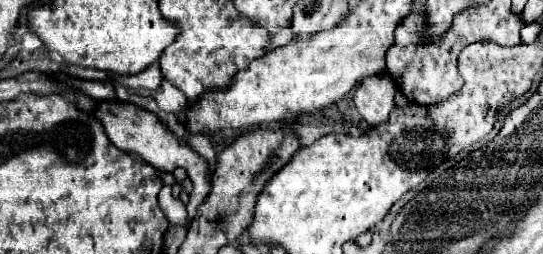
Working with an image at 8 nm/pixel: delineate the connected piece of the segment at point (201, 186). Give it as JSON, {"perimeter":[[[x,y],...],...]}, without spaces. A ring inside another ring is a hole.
{"perimeter":[[[102,101],[94,113],[98,117],[98,121],[104,125],[106,135],[110,137],[110,141],[122,149],[122,151],[132,151],[138,153],[146,163],[150,163],[154,169],[162,171],[162,173],[172,173],[176,167],[182,167],[190,181],[192,181],[193,189],[190,192],[189,202],[186,205],[188,219],[190,222],[196,215],[198,205],[204,203],[204,199],[210,193],[210,183],[212,183],[212,173],[210,173],[210,165],[204,157],[200,157],[194,149],[190,149],[188,145],[182,145],[178,141],[178,137],[150,111],[132,105],[132,103],[110,103],[110,101]]]}

